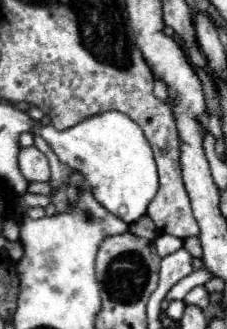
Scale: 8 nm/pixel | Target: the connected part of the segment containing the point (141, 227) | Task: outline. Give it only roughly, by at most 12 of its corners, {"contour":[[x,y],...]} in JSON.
{"contour":[[149,216],[129,226],[139,238],[147,238],[153,242],[157,238],[157,228]]}

